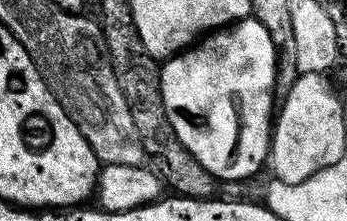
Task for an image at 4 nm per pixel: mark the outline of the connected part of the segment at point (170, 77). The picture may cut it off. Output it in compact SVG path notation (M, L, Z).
M251 17L239 19L215 33L209 33L199 40L195 45L163 60L161 71L158 71L158 82L160 84L160 100L164 106L164 115L168 119L168 126L172 128L173 135L176 136L184 148L192 154L197 163L200 163L210 172L213 179L223 181L223 179L248 179L251 175L256 175L265 166L268 157L268 144L270 142L270 128L274 122L274 103L272 107L272 86L276 83L276 51L277 44L266 29L256 19Z

